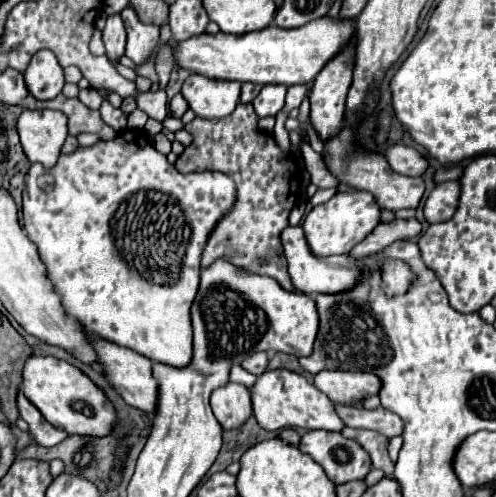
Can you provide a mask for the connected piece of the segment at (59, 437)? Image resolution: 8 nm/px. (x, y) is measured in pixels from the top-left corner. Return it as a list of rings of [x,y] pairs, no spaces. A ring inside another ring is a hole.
[[[22,392],[18,394],[18,410],[20,410],[20,418],[24,418],[28,422],[30,434],[34,436],[34,440],[40,446],[56,446],[56,444],[60,444],[68,436],[66,432],[60,432],[54,426],[50,426],[42,418],[38,408],[34,408],[34,404],[30,404],[30,400],[26,400],[26,396]]]

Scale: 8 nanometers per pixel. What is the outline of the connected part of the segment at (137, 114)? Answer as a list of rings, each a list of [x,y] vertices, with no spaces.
[[[136,108],[132,114],[128,114],[128,128],[130,130],[144,130],[144,126],[148,120],[148,114]]]

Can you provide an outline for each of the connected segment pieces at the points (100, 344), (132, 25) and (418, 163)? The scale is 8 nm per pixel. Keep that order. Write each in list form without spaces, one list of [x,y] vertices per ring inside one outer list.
[[[90,334],[90,336],[92,336],[92,346],[96,348],[96,354],[98,354],[98,360],[100,360],[100,368],[106,372],[108,382],[124,398],[124,402],[132,408],[142,410],[142,412],[154,412],[156,400],[158,400],[158,382],[152,376],[152,360],[144,358],[142,354],[136,354],[134,350],[118,346],[114,342],[100,340],[94,334]]]
[[[130,6],[122,10],[122,20],[124,20],[126,34],[128,34],[126,56],[134,60],[134,64],[140,66],[152,56],[160,40],[160,30],[156,26],[144,26]]]
[[[400,144],[388,148],[386,160],[394,172],[404,176],[422,176],[428,170],[428,160],[418,150]]]

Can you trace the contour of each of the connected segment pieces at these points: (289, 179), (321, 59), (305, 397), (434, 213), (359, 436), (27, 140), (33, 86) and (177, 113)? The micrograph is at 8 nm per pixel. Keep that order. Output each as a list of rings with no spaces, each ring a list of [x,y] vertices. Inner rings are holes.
[[[238,104],[236,110],[230,116],[224,116],[222,120],[202,120],[200,116],[194,118],[190,124],[186,124],[186,130],[192,134],[194,142],[178,156],[176,170],[178,172],[220,170],[220,172],[228,174],[236,182],[236,188],[238,188],[236,206],[232,208],[232,212],[226,218],[222,218],[218,222],[218,226],[214,228],[214,232],[208,238],[208,244],[202,254],[202,268],[208,268],[210,264],[214,264],[214,260],[226,260],[244,272],[258,274],[258,276],[270,276],[270,278],[278,280],[278,284],[282,284],[282,288],[292,292],[294,286],[288,276],[280,234],[288,226],[288,214],[300,198],[302,172],[298,168],[298,160],[290,152],[282,150],[276,144],[272,134],[260,132],[256,122],[258,122],[258,116],[254,114],[252,104]]]
[[[318,18],[300,28],[284,30],[278,26],[268,26],[258,32],[248,34],[200,34],[178,44],[174,60],[178,66],[198,72],[208,78],[220,80],[238,80],[254,84],[310,84],[324,64],[342,52],[354,36],[352,20],[338,18]]]
[[[290,370],[264,372],[262,376],[258,376],[258,382],[250,392],[252,392],[254,416],[264,430],[276,432],[282,428],[304,428],[304,430],[320,428],[340,432],[344,428],[344,422],[338,418],[334,404],[328,400],[328,396],[322,394],[314,384],[308,384],[302,374]]]
[[[440,182],[432,190],[432,194],[426,200],[424,216],[430,224],[434,222],[446,222],[454,216],[458,208],[458,194],[460,194],[460,182]]]
[[[344,428],[342,436],[356,440],[372,458],[372,468],[380,468],[386,472],[388,478],[392,478],[394,474],[394,464],[388,458],[388,438],[382,436],[380,432],[372,432],[372,430],[356,430],[356,428]]]
[[[24,110],[18,118],[18,134],[28,160],[52,168],[68,136],[66,116],[54,110]]]
[[[50,50],[36,52],[24,72],[24,82],[36,100],[52,100],[62,92],[64,86],[62,66]]]
[[[176,94],[172,100],[170,100],[170,116],[174,118],[182,118],[182,114],[188,110],[188,104],[184,100],[182,94]]]

